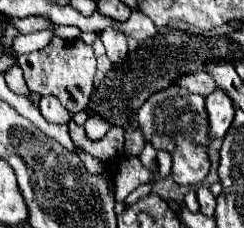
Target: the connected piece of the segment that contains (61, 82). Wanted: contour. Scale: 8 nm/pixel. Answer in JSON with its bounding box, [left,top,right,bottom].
[18,38,96,114]

